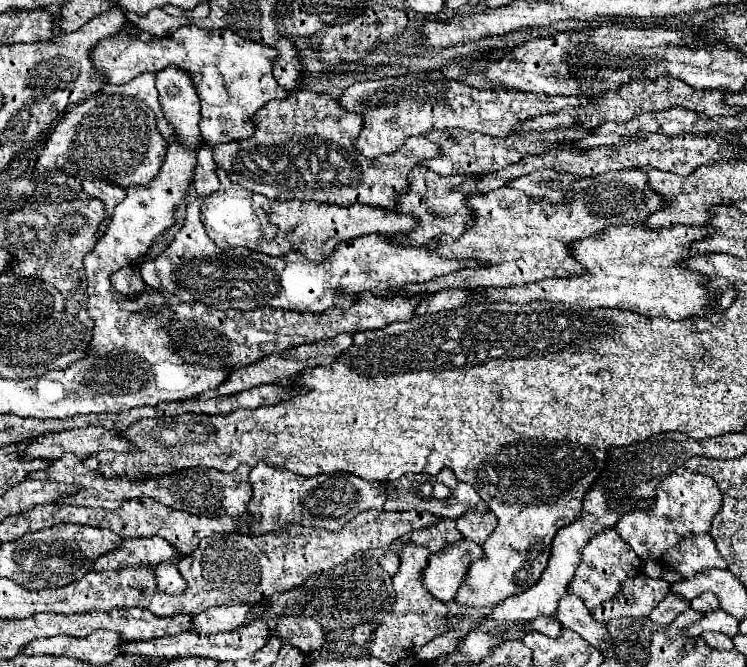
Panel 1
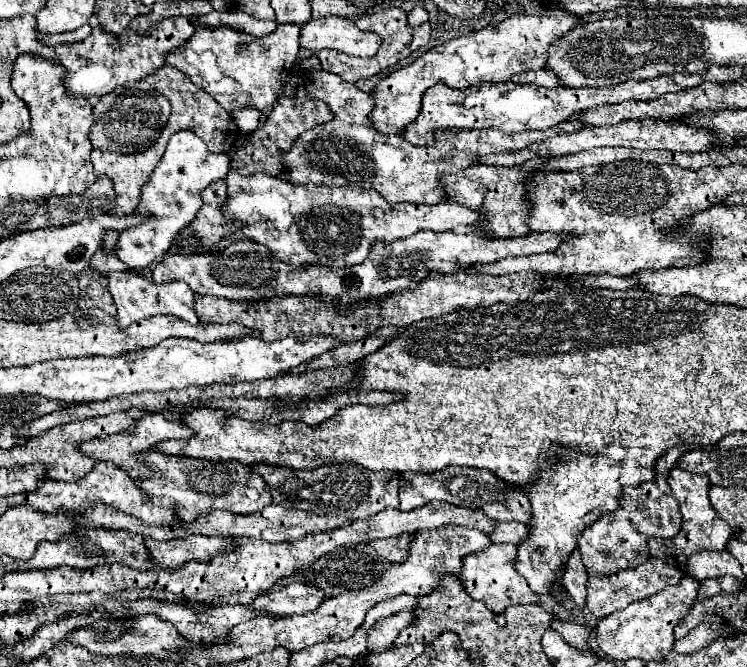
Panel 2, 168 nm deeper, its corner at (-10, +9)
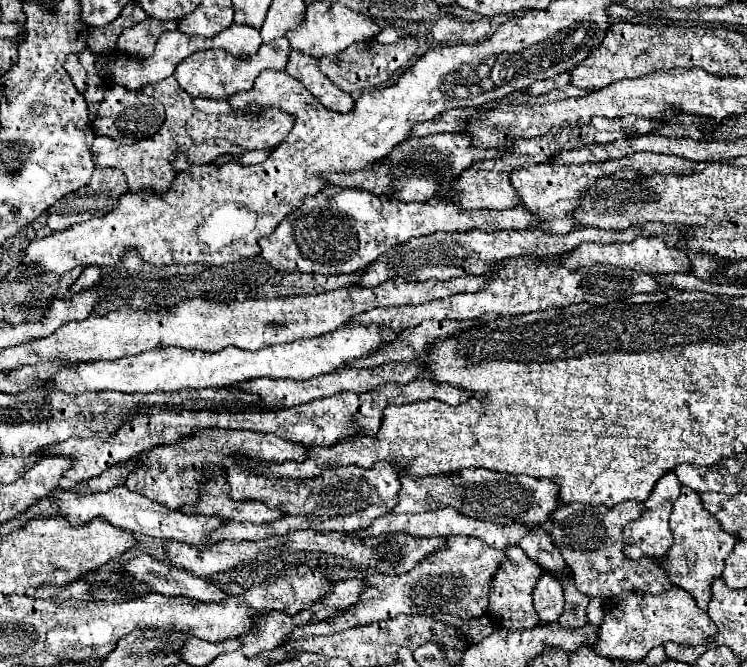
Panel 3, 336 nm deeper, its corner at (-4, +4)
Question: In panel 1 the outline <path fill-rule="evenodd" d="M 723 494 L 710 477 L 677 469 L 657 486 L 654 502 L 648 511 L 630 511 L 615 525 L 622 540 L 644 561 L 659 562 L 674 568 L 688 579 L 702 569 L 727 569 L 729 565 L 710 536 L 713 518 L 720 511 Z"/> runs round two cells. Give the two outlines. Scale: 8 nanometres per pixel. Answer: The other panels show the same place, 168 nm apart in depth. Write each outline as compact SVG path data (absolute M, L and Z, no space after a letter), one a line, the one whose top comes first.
M685 468L677 469L657 486L650 510L630 511L621 516L615 527L622 540L640 559L661 563L666 552L677 546L683 538L710 532L711 520L720 511L722 500L722 492L710 477Z
M709 533L683 538L666 552L661 563L663 567L679 571L683 579L691 578L702 569L729 568Z

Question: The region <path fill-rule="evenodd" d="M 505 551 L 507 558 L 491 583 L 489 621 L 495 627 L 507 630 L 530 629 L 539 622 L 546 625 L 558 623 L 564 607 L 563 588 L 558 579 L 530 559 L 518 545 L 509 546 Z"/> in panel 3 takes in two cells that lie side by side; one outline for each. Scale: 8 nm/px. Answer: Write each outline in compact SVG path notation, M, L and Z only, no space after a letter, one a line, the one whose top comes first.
M518 545L509 546L506 549L506 560L497 574L494 575L491 583L489 597L489 621L495 627L506 628L507 630L524 630L534 628L538 625L538 611L533 605L533 591L545 568L530 559Z
M549 572L542 574L532 596L533 605L538 611L538 622L546 625L558 623L564 607L563 588L558 579Z

